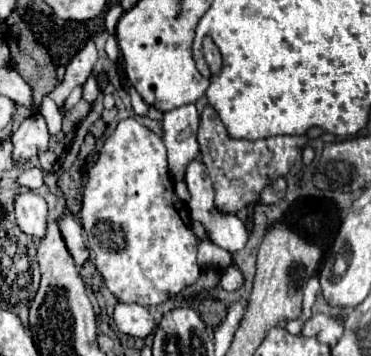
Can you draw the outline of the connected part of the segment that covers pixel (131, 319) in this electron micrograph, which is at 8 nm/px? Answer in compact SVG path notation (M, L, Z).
M116 303L114 307L114 325L128 337L146 337L154 329L154 319L146 307L138 303Z

